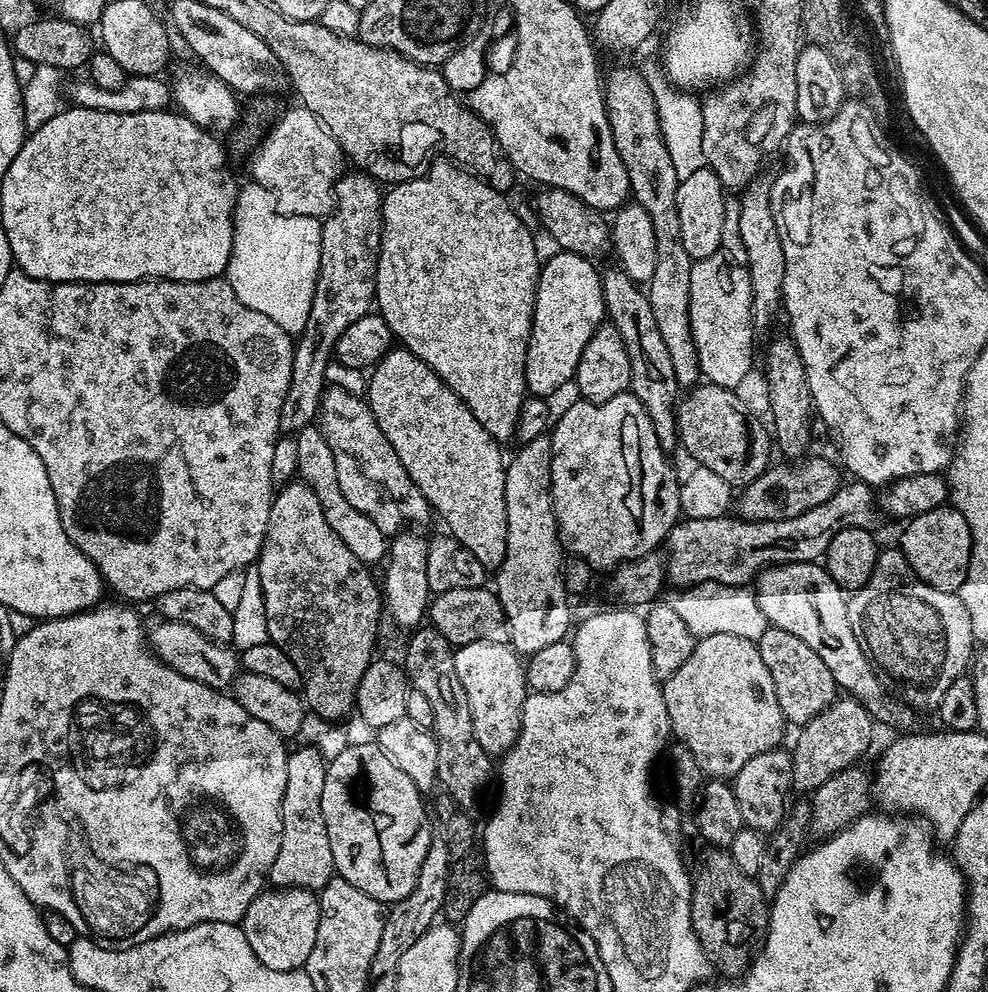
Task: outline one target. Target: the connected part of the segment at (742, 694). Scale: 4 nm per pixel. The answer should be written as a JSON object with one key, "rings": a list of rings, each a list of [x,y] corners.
{"rings":[[[738,634],[699,637],[690,658],[663,681],[662,687],[672,736],[694,754],[698,766],[709,777],[732,778],[754,755],[781,747],[786,721],[775,694],[774,679],[762,662],[757,641],[738,638]]]}

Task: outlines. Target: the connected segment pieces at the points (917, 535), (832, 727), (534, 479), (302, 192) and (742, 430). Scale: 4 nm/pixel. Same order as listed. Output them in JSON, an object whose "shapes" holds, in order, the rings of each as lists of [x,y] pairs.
{"shapes":[[[[945,506],[912,517],[903,528],[898,547],[916,578],[943,592],[959,593],[962,582],[966,582],[972,553],[972,535],[970,526],[966,526],[966,518],[962,518],[956,508]]],[[[842,696],[823,712],[801,727],[801,732],[792,747],[793,783],[799,788],[815,789],[836,773],[853,767],[872,740],[874,721],[859,700]]],[[[542,435],[519,446],[516,457],[507,461],[504,470],[508,533],[506,554],[498,565],[500,573],[496,576],[494,591],[504,611],[507,639],[521,657],[527,658],[565,639],[574,619],[560,573],[562,541],[556,528],[550,478],[552,442],[547,435]]],[[[295,107],[289,112],[281,111],[271,127],[263,133],[260,143],[255,145],[251,153],[251,156],[253,155],[251,179],[255,183],[266,186],[266,190],[274,194],[281,212],[291,216],[323,218],[336,206],[336,181],[345,171],[346,157],[340,149],[340,143],[334,138],[334,134],[330,134],[326,125],[309,108]]],[[[701,382],[685,395],[688,396],[685,400],[683,397],[679,401],[676,412],[676,430],[682,448],[684,444],[697,465],[714,470],[718,478],[726,478],[736,490],[747,488],[750,482],[763,476],[774,453],[774,440],[769,429],[765,425],[763,428],[748,413],[740,394],[731,388]]]]}

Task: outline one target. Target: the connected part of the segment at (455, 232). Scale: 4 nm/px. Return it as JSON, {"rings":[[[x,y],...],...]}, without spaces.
{"rings":[[[440,158],[437,164],[430,165],[425,176],[416,174],[411,180],[403,180],[401,184],[391,185],[382,196],[382,215],[384,227],[380,230],[375,307],[382,313],[393,337],[403,347],[410,349],[419,360],[426,362],[426,366],[430,366],[430,370],[434,370],[434,374],[438,374],[438,378],[442,378],[442,382],[446,382],[446,386],[450,386],[450,390],[454,390],[454,394],[458,394],[458,398],[462,398],[462,402],[470,406],[470,414],[474,414],[474,418],[478,418],[478,422],[486,426],[486,434],[501,442],[513,439],[516,436],[520,407],[524,405],[526,399],[524,383],[526,350],[532,333],[536,282],[540,278],[542,267],[541,257],[536,257],[537,237],[530,230],[526,230],[526,226],[522,226],[518,214],[514,214],[511,199],[505,193],[491,188],[485,180],[448,158]]]}

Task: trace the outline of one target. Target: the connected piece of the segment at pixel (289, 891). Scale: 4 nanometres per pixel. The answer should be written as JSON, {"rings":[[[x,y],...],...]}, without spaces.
{"rings":[[[277,887],[275,890],[265,890],[256,895],[246,910],[242,927],[246,942],[250,942],[250,950],[254,950],[262,966],[270,966],[270,970],[276,971],[294,971],[303,969],[308,963],[310,950],[314,950],[314,938],[318,938],[319,917],[320,898],[315,891],[308,891],[307,888]]]}

